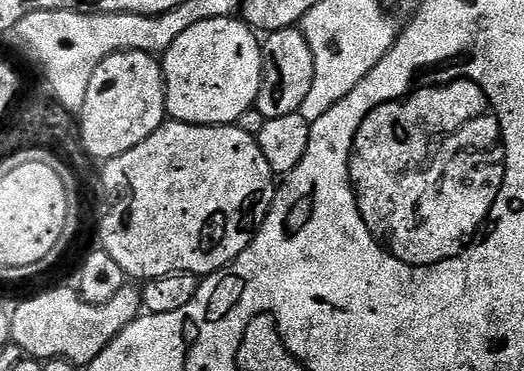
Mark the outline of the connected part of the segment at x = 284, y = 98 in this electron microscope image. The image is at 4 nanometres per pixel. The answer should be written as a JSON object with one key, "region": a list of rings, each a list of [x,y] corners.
{"region":[[[300,29],[277,30],[264,39],[261,52],[261,87],[255,109],[265,118],[298,113],[315,80],[315,60]]]}

